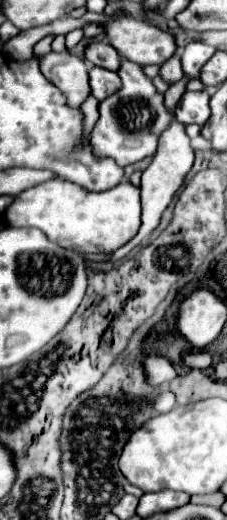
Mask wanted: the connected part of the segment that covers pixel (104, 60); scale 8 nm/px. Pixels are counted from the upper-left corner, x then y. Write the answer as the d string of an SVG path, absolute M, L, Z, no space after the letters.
M91 42L85 48L85 60L93 66L101 66L105 70L117 70L119 68L119 54L115 52L113 46L103 44L103 42Z

